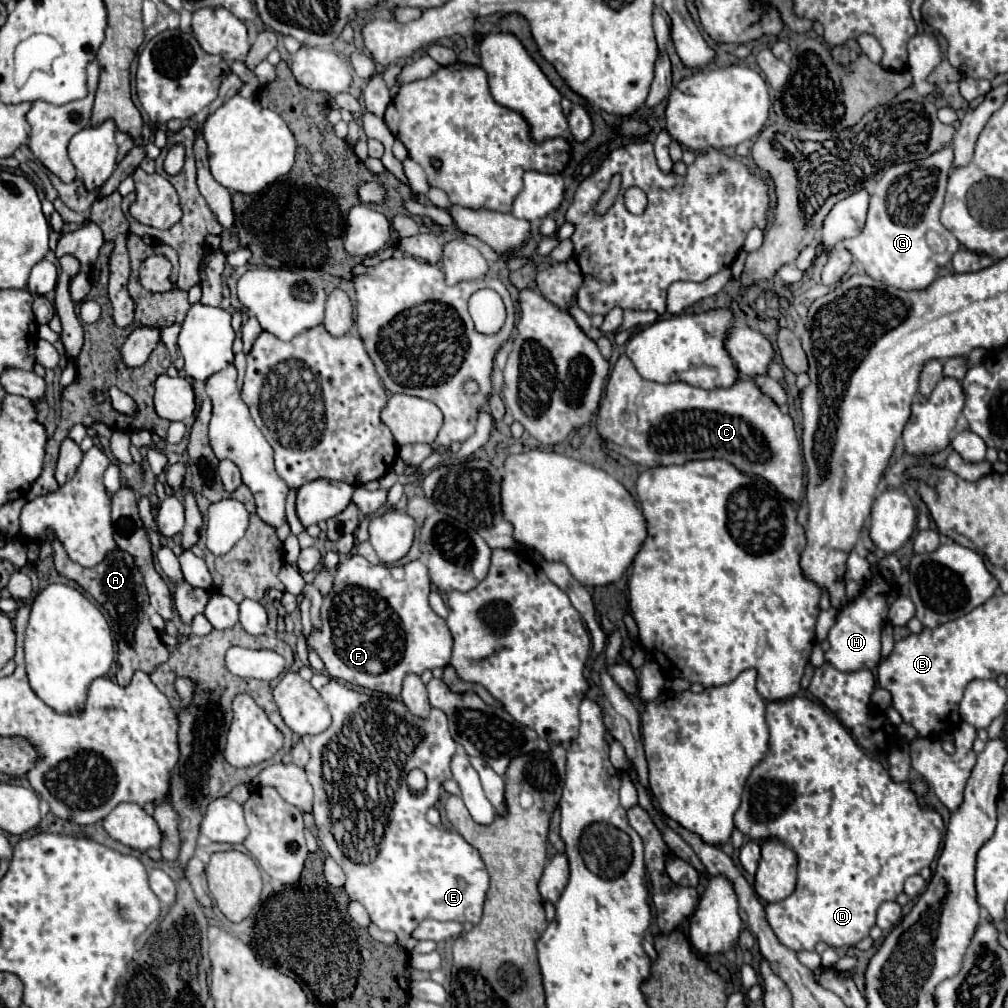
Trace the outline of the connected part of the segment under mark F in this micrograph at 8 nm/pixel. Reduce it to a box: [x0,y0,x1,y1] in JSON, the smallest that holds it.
[307,554,453,698]

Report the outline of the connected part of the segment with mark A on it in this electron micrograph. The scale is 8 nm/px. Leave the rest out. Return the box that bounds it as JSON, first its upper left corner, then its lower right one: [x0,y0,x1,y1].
[53,540,169,686]

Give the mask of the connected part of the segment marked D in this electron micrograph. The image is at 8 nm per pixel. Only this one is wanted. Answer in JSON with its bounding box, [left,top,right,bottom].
[735,696,945,952]

